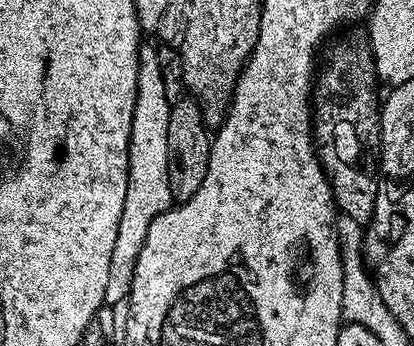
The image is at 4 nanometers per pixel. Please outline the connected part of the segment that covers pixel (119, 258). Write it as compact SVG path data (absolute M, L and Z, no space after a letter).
M140 46L140 66L138 67L138 87L134 103L134 119L130 127L128 144L128 186L122 207L122 219L118 223L118 239L114 239L114 251L110 255L110 271L104 292L105 302L110 306L125 300L132 284L136 255L141 249L146 231L153 218L171 209L174 198L168 178L168 152L166 151L166 131L170 131L170 111L172 102L166 99L166 87L162 87L162 71L158 71L157 46Z

